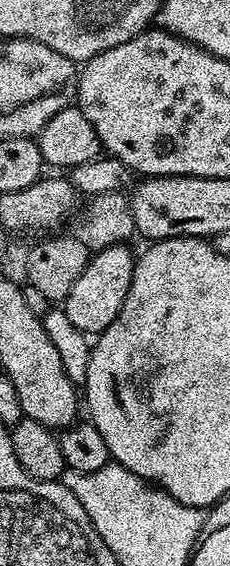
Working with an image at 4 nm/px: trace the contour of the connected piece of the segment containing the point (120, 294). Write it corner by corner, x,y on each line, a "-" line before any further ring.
114,244
108,248
100,248
92,255
90,262
81,270
81,278
73,282
73,290
61,301
65,314
69,314
73,326
88,334
104,332
121,314
121,306
125,306
125,294
129,294
129,286
133,282
136,253
130,252
127,244

